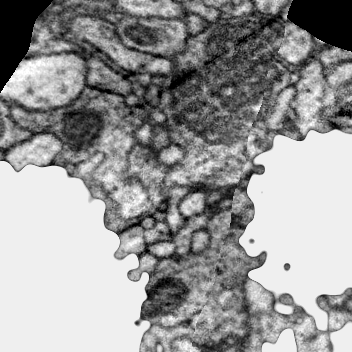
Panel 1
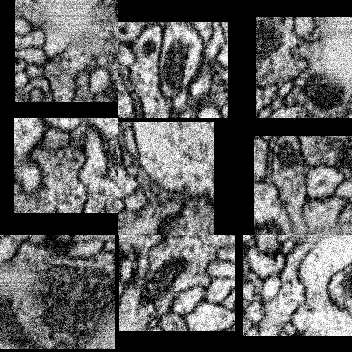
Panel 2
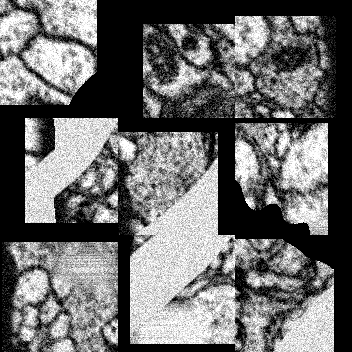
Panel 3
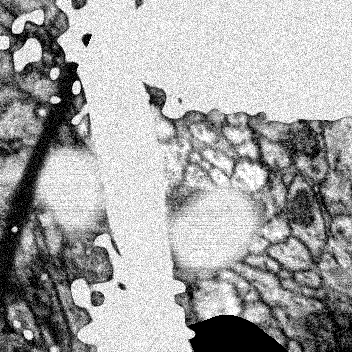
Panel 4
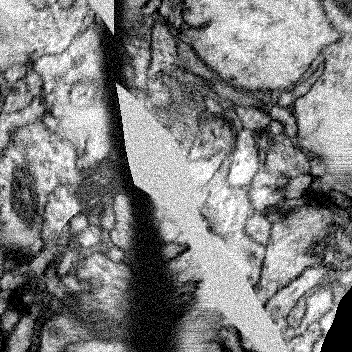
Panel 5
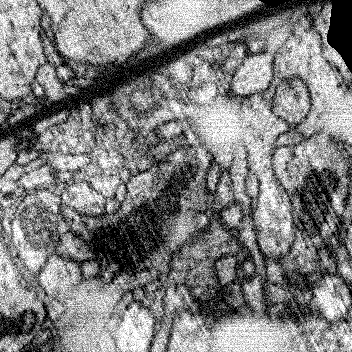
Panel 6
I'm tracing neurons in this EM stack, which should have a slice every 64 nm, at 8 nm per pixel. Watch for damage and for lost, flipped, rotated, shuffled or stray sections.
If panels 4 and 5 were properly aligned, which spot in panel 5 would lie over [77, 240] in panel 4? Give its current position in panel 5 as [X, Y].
[103, 266]

